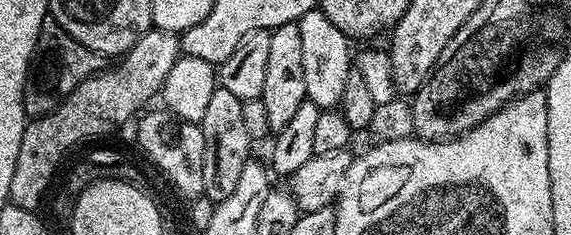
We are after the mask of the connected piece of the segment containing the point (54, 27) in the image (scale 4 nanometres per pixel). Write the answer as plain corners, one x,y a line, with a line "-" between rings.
47,17
36,41
34,58
26,73
26,85
22,89
22,100
27,116
37,117
55,111
63,99
79,87
91,75
97,75
103,70
104,57
99,51
88,49
72,33
68,33
53,17

